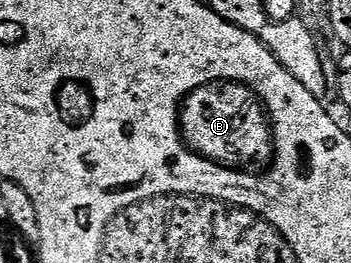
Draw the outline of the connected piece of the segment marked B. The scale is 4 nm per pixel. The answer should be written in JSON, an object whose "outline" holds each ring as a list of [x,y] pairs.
{"outline":[[[208,82],[190,92],[180,108],[180,132],[189,150],[229,168],[248,168],[256,161],[267,163],[274,149],[272,127],[264,103],[243,82]]]}

